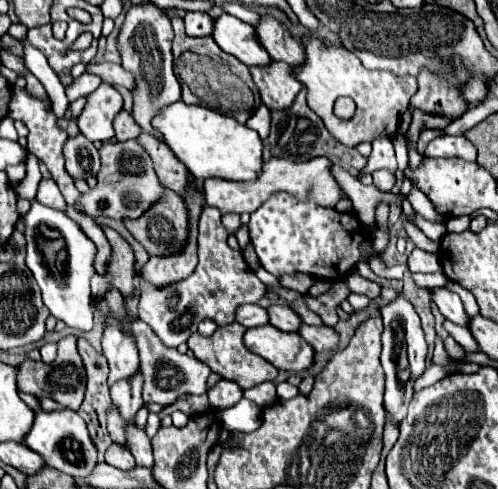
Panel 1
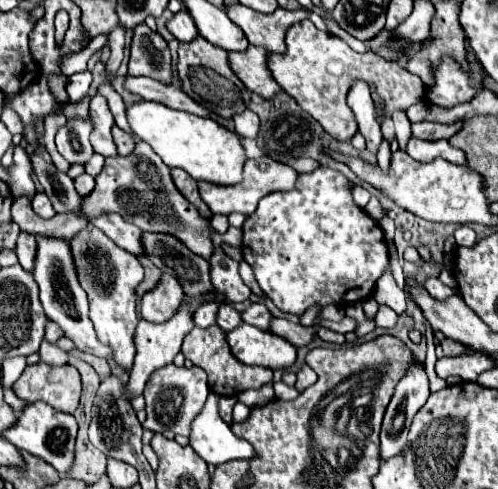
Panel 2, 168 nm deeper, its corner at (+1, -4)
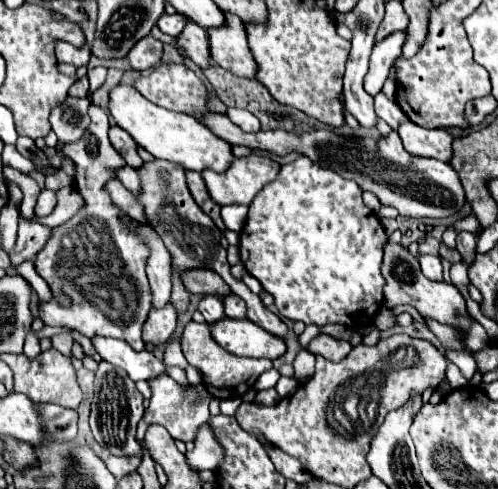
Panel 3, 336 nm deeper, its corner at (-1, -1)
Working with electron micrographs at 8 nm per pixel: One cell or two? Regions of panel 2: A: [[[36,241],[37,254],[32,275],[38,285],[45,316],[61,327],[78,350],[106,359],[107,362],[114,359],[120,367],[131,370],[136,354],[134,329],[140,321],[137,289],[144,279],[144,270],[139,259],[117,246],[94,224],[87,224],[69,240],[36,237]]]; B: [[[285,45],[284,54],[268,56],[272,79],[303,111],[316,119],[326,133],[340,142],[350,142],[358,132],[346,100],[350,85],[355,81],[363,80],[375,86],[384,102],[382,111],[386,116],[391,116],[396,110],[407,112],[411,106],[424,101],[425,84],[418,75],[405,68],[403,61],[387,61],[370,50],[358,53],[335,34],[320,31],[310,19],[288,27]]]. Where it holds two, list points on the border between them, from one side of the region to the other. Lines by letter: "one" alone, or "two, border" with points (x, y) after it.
A: two, border (68, 240), (75, 274), (87, 297), (89, 321), (96, 336), (111, 347), (114, 358)
B: one

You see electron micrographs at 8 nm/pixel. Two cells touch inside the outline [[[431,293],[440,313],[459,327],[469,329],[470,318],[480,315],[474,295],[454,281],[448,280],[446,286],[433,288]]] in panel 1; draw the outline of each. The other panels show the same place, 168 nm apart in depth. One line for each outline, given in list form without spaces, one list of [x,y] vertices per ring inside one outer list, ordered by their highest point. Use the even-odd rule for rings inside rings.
[[[449,280],[446,282],[445,287],[452,291],[452,293],[456,293],[458,296],[460,296],[460,300],[464,304],[466,313],[468,313],[470,318],[480,315],[478,302],[476,302],[474,295],[471,295],[470,291],[464,289],[462,285],[458,285],[458,283],[454,283],[454,281]]]
[[[444,287],[431,289],[432,300],[438,306],[440,313],[452,323],[469,329],[470,317],[466,313],[460,296]]]

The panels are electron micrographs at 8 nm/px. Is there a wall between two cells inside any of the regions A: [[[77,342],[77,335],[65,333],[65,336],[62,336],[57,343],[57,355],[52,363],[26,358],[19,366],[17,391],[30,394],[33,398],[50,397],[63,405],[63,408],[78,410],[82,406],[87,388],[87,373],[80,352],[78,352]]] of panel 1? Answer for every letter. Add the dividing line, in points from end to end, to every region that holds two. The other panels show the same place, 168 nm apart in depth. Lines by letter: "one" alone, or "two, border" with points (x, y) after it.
A: one

